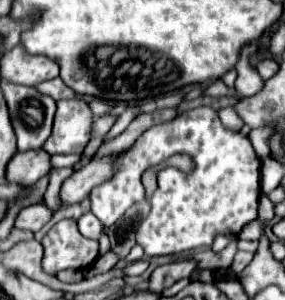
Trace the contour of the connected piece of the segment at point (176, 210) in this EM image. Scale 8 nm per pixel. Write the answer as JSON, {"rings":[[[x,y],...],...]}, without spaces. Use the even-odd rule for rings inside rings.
{"rings":[[[196,107],[196,109],[180,113],[172,121],[166,121],[166,123],[146,129],[132,147],[128,147],[126,151],[122,151],[114,157],[112,165],[114,165],[114,175],[110,179],[106,179],[104,183],[100,183],[98,187],[94,187],[88,195],[90,211],[102,221],[104,227],[110,227],[126,213],[128,207],[148,199],[150,215],[138,225],[138,231],[136,231],[136,243],[142,245],[142,249],[148,257],[174,255],[174,253],[182,253],[182,251],[190,251],[190,249],[198,249],[198,247],[210,247],[218,233],[238,235],[246,223],[250,223],[258,217],[260,159],[256,157],[256,151],[254,151],[250,139],[246,135],[242,135],[240,131],[232,131],[232,129],[224,127],[218,117],[218,111],[212,107]],[[178,153],[190,155],[194,159],[194,169],[190,173],[186,173],[178,167],[170,167],[170,165],[164,167],[158,173],[158,189],[152,193],[152,197],[146,197],[142,181],[140,181],[142,173],[148,167],[164,163],[166,159],[170,159],[172,155],[178,155]]]}

